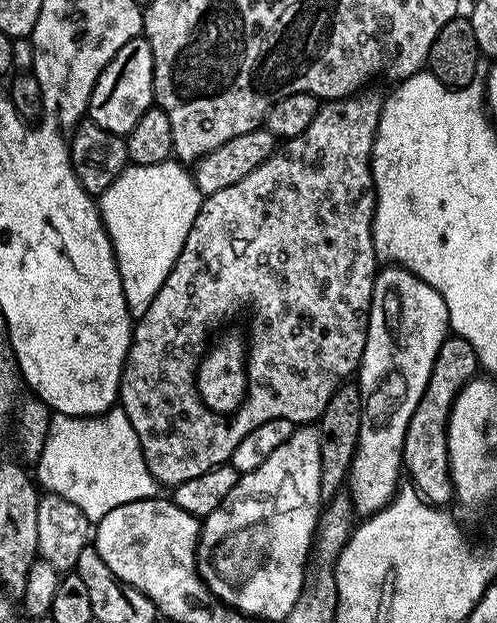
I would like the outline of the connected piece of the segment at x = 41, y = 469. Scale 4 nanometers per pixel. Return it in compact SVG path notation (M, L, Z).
M118 405L103 415L52 414L45 445L34 467L34 478L44 492L73 501L92 521L105 517L117 505L157 495L157 484L153 473L149 473L149 465L145 465L141 441Z

